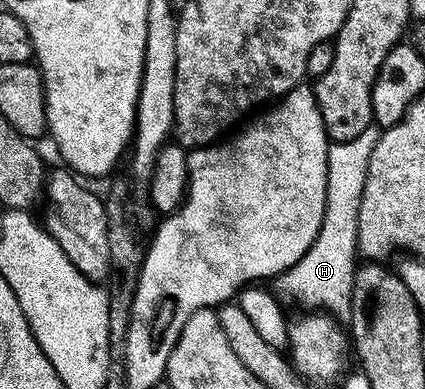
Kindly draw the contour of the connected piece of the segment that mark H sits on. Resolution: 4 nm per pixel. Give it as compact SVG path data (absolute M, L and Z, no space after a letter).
M327 176L326 206L322 226L310 250L302 258L273 279L273 291L288 297L310 310L323 310L335 319L350 317L353 280L358 267L357 234L361 187L350 178Z

